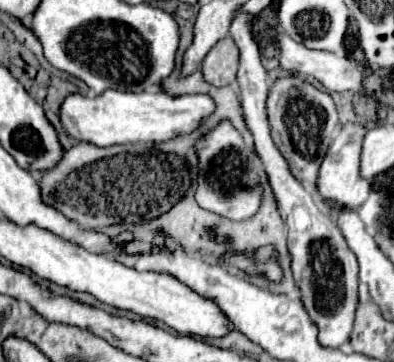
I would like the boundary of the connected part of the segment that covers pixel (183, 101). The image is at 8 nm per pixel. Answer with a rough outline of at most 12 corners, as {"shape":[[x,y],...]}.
{"shape":[[69,94],[63,130],[95,146],[163,142],[215,110],[209,96]]}

